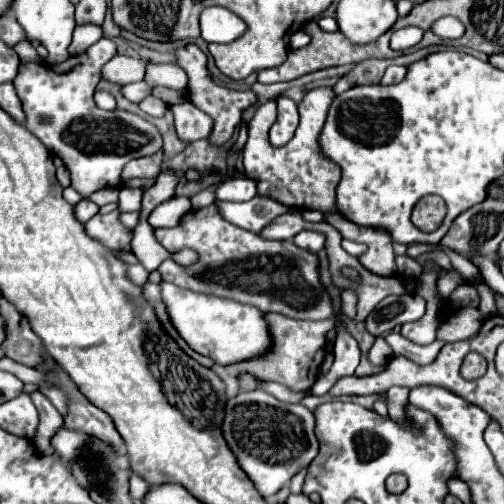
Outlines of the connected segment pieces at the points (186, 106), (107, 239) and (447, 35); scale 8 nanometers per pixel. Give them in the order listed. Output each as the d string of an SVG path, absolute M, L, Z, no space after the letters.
M179 102L179 104L173 104L171 106L171 112L175 116L175 130L177 130L177 136L179 140L191 144L195 140L203 140L211 134L211 118L197 110L191 102Z
M113 210L109 214L97 213L87 224L85 224L85 232L95 238L97 242L105 244L111 250L119 250L125 248L129 250L129 242L131 242L131 230L127 230L121 222L119 222L119 210Z
M443 16L431 24L431 32L443 40L457 40L459 36L463 36L465 26L455 16Z

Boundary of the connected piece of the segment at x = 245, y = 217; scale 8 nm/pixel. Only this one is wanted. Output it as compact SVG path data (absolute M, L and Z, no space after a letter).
M255 196L249 202L241 202L241 204L215 200L215 206L219 208L221 216L227 222L231 222L239 228L251 230L251 232L259 232L263 228L263 224L269 224L269 220L273 220L289 210L283 204L277 204L269 198L259 198L259 196Z

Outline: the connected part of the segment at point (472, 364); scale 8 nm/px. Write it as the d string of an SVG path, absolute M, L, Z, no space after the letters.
M472 352L470 353L470 357L465 357L460 368L460 374L467 380L475 380L481 378L481 376L485 374L485 370L487 370L487 362L485 362L485 358Z

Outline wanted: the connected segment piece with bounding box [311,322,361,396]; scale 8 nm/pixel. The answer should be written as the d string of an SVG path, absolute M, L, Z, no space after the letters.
M337 322L337 339L333 345L334 361L331 370L319 378L315 382L315 386L311 388L313 394L327 394L329 388L337 382L337 378L341 376L351 376L355 372L355 368L359 366L359 358L361 358L361 348L357 344L357 340L347 332L343 322Z

